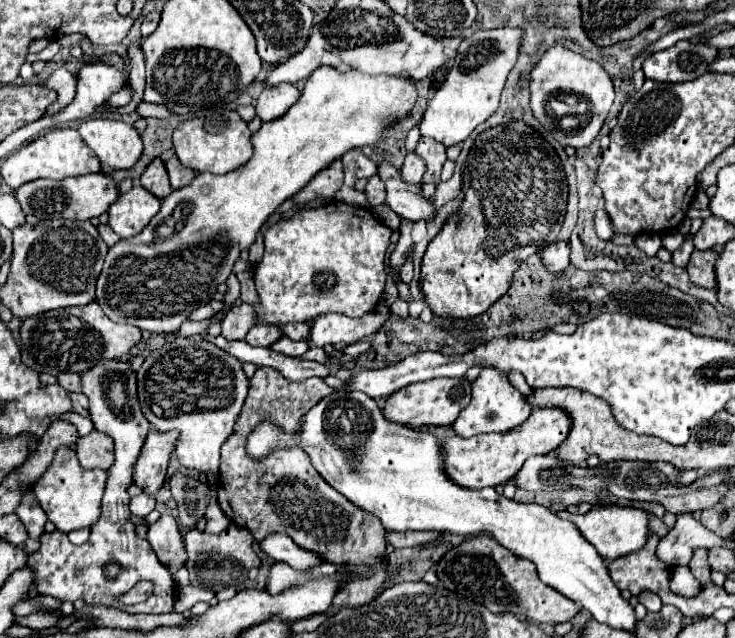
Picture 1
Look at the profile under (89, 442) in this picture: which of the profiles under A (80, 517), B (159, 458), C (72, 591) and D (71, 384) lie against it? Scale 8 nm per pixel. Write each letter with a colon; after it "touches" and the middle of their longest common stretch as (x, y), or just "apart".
A: touches (84, 467)
B: apart
C: touches (113, 443)
D: apart

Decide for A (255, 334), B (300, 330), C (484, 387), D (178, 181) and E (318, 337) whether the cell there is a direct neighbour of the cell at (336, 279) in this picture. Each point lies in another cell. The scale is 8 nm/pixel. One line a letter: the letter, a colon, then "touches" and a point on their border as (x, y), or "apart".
A: touches (268, 323)
B: touches (295, 322)
C: apart
D: apart
E: touches (347, 315)

